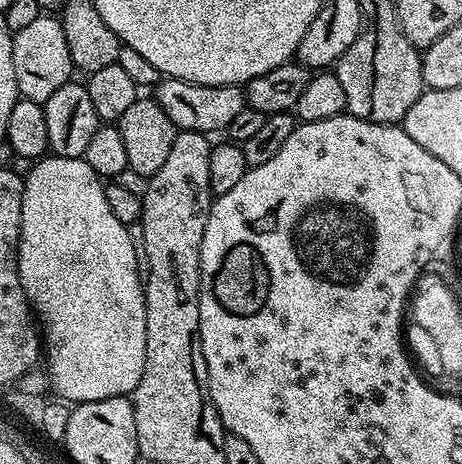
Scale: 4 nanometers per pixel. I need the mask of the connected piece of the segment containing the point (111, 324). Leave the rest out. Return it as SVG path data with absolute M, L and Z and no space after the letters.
M55 154L45 155L35 161L32 168L23 177L24 189L22 190L22 222L20 223L20 241L16 247L16 261L18 274L22 282L22 290L26 294L35 319L42 325L42 352L48 356L46 371L50 381L51 391L57 392L59 399L71 402L73 405L86 402L98 402L102 398L115 396L128 396L138 386L142 378L142 370L146 366L146 302L144 301L144 285L138 276L138 264L135 261L134 245L130 240L128 225L118 222L114 218L110 206L106 202L104 193L105 181L81 157L66 158Z

